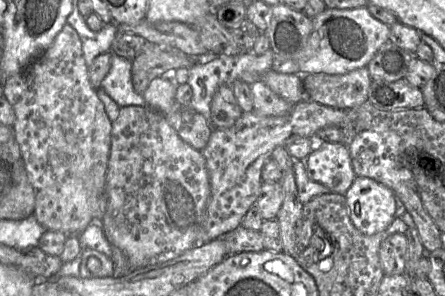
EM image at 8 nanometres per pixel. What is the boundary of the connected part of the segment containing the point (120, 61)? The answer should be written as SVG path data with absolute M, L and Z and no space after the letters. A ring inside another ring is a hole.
M112 54L110 70L102 80L100 88L119 107L130 105L146 107L143 95L133 89L131 70L131 60Z

